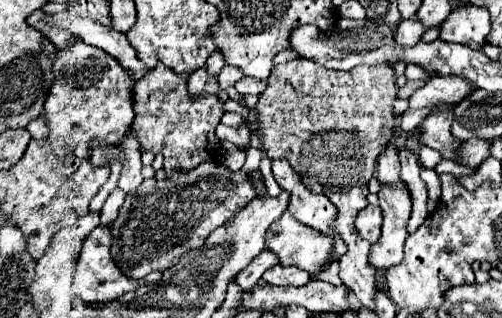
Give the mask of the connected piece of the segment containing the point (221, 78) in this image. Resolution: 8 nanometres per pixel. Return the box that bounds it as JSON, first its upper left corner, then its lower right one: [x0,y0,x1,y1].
[218,65,244,102]

